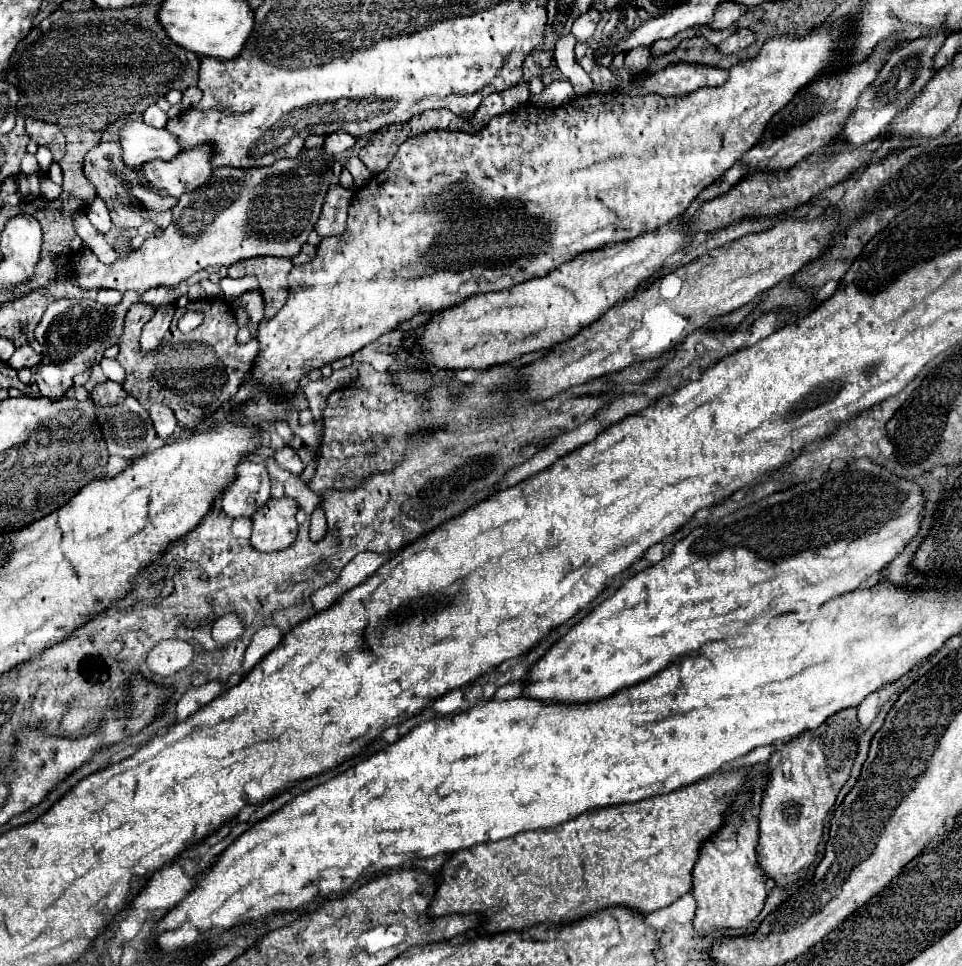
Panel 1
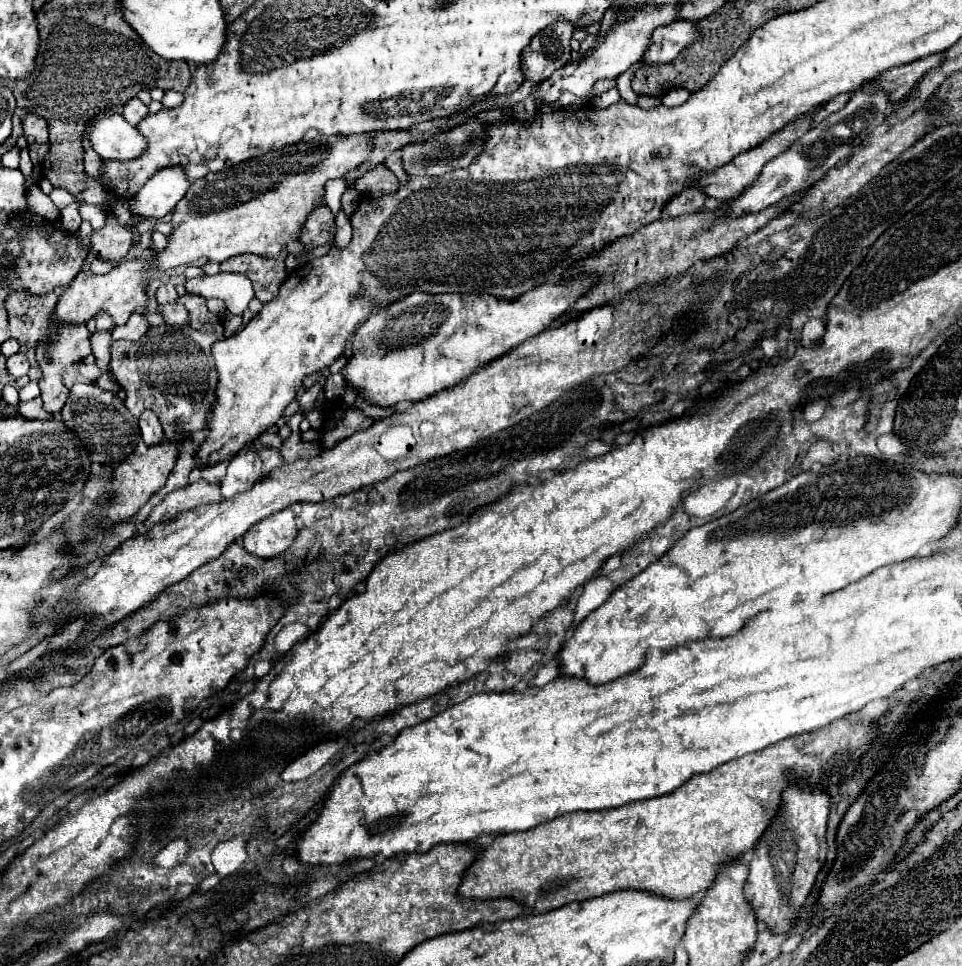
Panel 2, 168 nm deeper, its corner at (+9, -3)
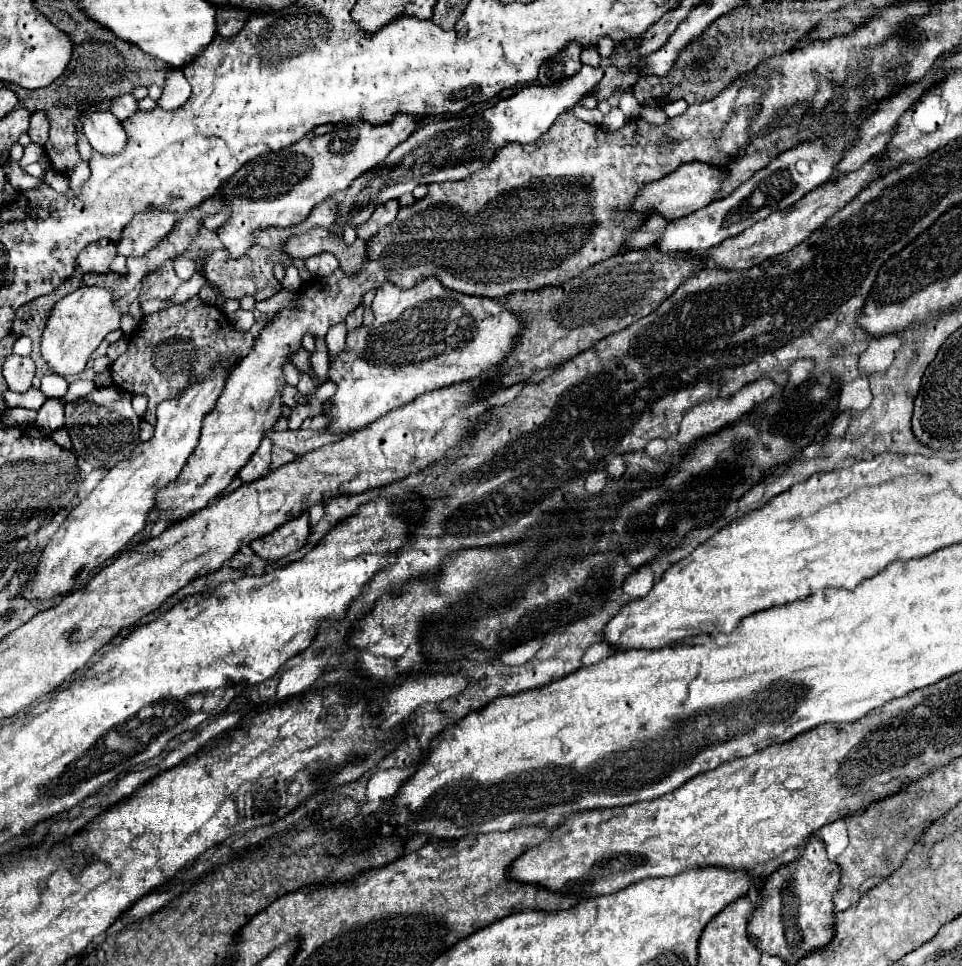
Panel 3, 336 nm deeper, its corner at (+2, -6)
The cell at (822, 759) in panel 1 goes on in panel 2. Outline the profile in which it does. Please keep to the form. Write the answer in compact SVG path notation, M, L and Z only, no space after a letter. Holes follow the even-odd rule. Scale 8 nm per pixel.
M786 788L778 816L754 848L744 898L756 914L756 920L762 922L772 934L788 934L796 926L796 914L806 904L816 884L816 876L826 864L828 802L828 794L816 788Z

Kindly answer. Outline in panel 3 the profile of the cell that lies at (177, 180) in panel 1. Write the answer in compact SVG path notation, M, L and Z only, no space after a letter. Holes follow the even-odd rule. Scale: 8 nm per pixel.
M149 207L149 211L135 215L133 223L125 227L125 235L121 235L117 243L117 253L125 257L145 255L159 239L169 235L173 225L175 225L175 213L157 211L155 207Z

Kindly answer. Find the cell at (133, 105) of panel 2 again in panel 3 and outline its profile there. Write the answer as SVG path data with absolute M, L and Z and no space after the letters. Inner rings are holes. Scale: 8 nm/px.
M131 93L115 99L113 105L111 105L111 113L115 113L121 121L123 121L123 119L129 119L129 115L135 115L137 111L139 111L137 99L135 99Z

